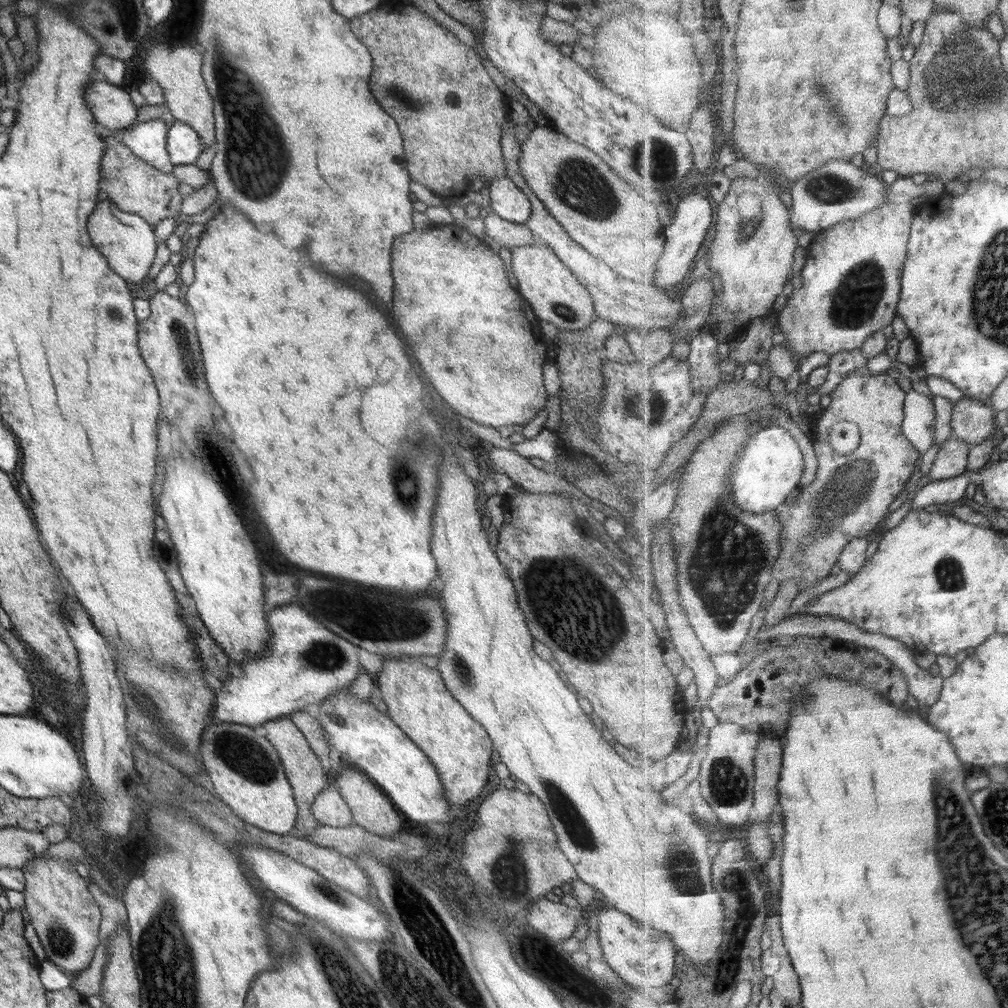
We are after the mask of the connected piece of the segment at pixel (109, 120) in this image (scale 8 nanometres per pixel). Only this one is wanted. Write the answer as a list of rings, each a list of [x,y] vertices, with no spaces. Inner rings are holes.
[[[96,78],[83,85],[82,101],[92,114],[94,122],[109,131],[129,129],[137,114],[125,89]]]

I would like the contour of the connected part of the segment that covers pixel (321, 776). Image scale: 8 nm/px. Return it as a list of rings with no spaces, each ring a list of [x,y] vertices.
[[[281,717],[275,720],[269,720],[262,724],[266,730],[266,739],[271,746],[277,751],[281,766],[283,767],[286,779],[292,788],[295,807],[297,808],[297,820],[293,826],[293,835],[299,839],[305,839],[313,835],[315,827],[318,826],[315,818],[311,816],[311,804],[319,791],[327,786],[329,774],[323,773],[323,768],[315,754],[309,749],[307,742],[296,725],[296,719],[292,717]]]

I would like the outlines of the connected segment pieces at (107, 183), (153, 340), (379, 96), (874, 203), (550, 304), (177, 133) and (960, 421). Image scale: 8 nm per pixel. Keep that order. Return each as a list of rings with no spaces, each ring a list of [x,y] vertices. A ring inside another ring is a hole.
[[[121,142],[103,149],[103,154],[100,156],[99,174],[98,191],[105,192],[107,198],[121,212],[137,214],[148,225],[157,226],[163,218],[175,218],[180,212],[182,198],[177,191],[178,180],[171,173],[159,172],[154,166],[144,163],[144,160],[135,156],[135,153]]]
[[[164,291],[157,292],[149,299],[149,316],[138,323],[137,351],[148,368],[151,380],[159,396],[160,414],[170,426],[179,432],[182,450],[181,459],[193,460],[197,444],[191,438],[197,428],[211,430],[213,428],[213,412],[211,412],[211,396],[205,384],[203,362],[198,339],[194,328],[193,311],[185,307],[177,297],[171,297]]]
[[[379,4],[377,7],[364,12],[363,14],[354,16],[349,20],[351,24],[351,32],[357,40],[361,40],[363,46],[367,46],[368,53],[372,58],[371,76],[369,76],[369,92],[373,94],[373,98],[379,102],[379,106],[397,122],[401,138],[403,138],[404,157],[407,163],[406,171],[411,181],[432,190],[433,193],[440,196],[446,196],[449,199],[459,197],[463,190],[468,189],[470,176],[478,176],[481,179],[501,178],[506,174],[504,163],[502,160],[502,152],[500,151],[500,128],[502,120],[505,116],[505,110],[501,97],[504,95],[495,87],[489,79],[487,72],[481,65],[480,58],[475,54],[472,48],[465,46],[460,40],[457,40],[453,34],[441,25],[437,24],[433,18],[427,16],[413,6],[403,6],[403,4],[389,4],[386,8],[382,8]]]
[[[847,159],[830,160],[825,163],[825,166],[807,173],[801,180],[795,181],[791,192],[792,227],[802,228],[814,235],[836,224],[862,218],[882,206],[886,200],[886,184],[875,174],[863,172],[861,167],[851,164]]]
[[[540,239],[529,246],[511,248],[511,269],[517,284],[518,293],[538,320],[553,325],[555,329],[579,331],[587,329],[595,319],[592,298],[585,287],[565,268],[562,262],[550,251]]]
[[[177,121],[168,126],[166,149],[173,166],[193,164],[203,150],[198,135],[187,124]]]
[[[964,395],[953,404],[954,435],[964,440],[970,448],[981,444],[997,431],[995,413],[990,405]]]

